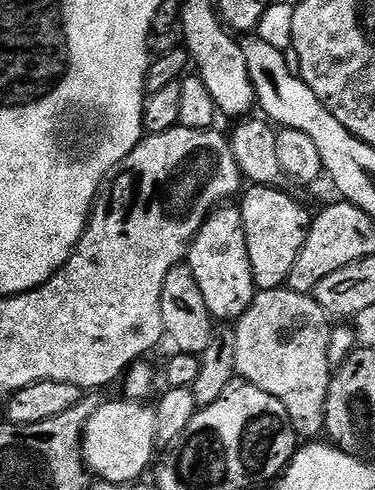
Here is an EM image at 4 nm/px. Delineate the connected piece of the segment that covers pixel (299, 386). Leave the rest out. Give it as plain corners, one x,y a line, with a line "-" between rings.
288,286
258,291
247,313
235,323
235,365
237,375
245,382
271,393
289,418
298,440
313,441
325,430
327,389
333,380
333,371
327,361
327,341
331,341
331,319
325,314
312,294
290,291

